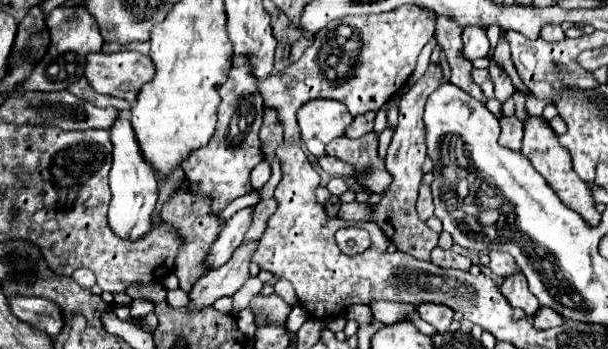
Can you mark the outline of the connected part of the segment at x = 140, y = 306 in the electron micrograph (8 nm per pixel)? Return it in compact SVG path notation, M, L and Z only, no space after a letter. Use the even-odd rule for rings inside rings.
M133 298L129 302L129 310L131 310L131 318L145 318L151 312L151 300Z

